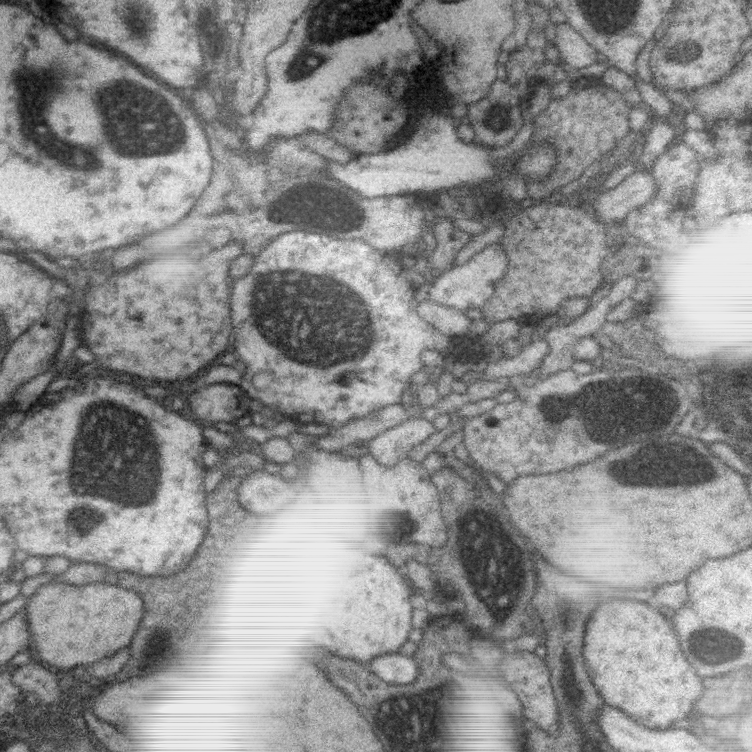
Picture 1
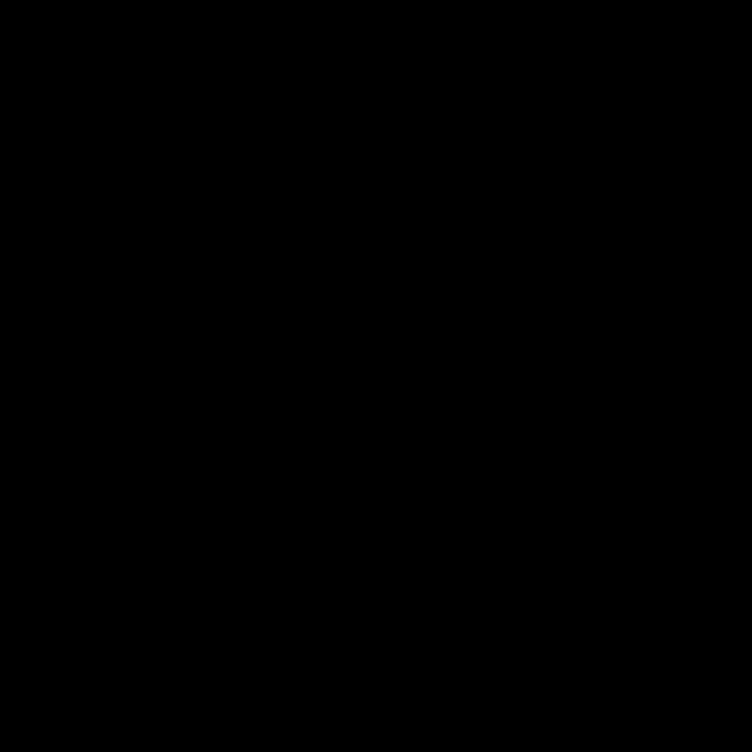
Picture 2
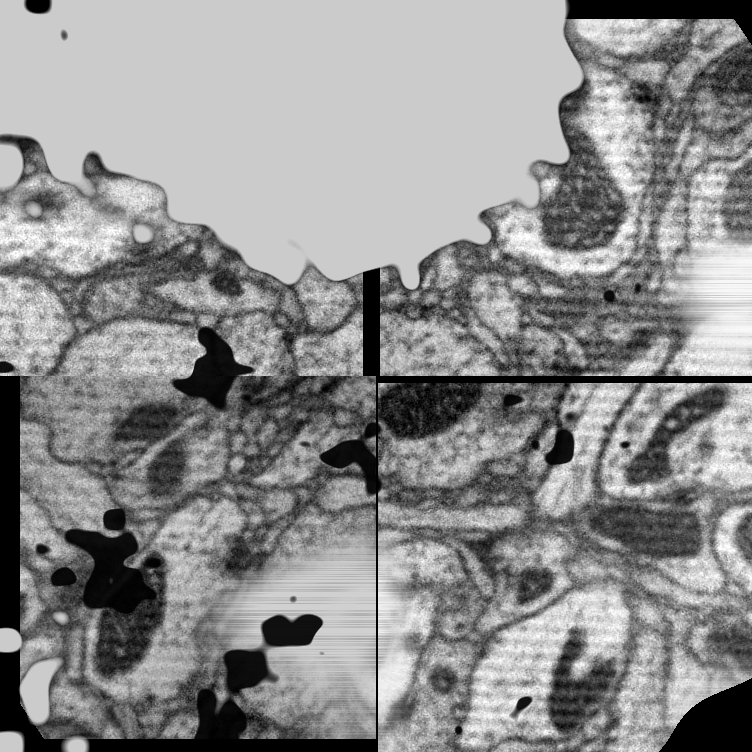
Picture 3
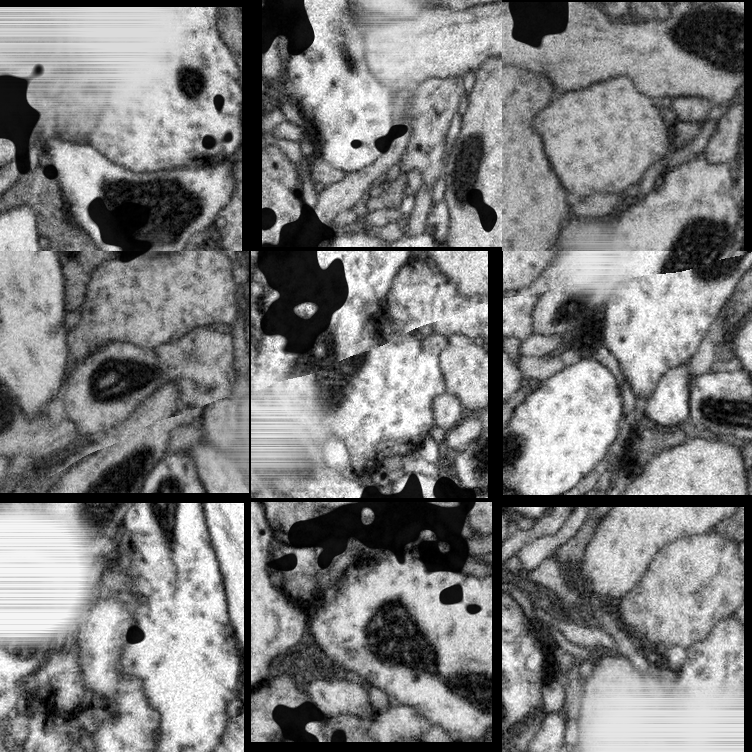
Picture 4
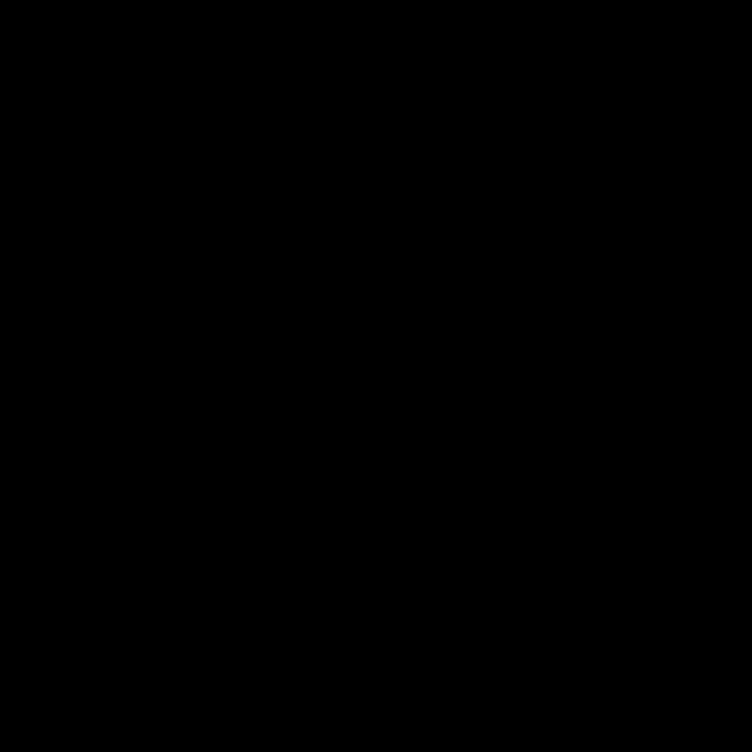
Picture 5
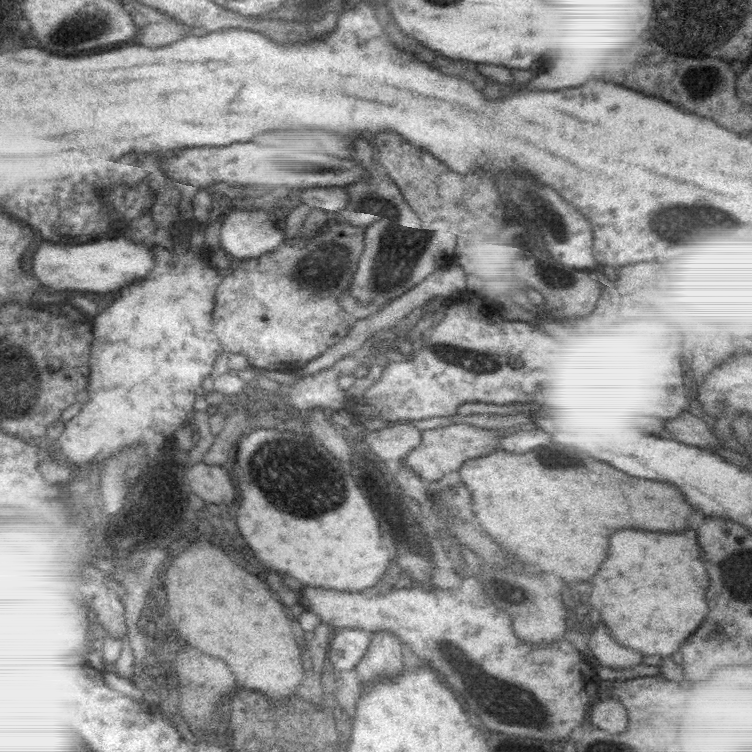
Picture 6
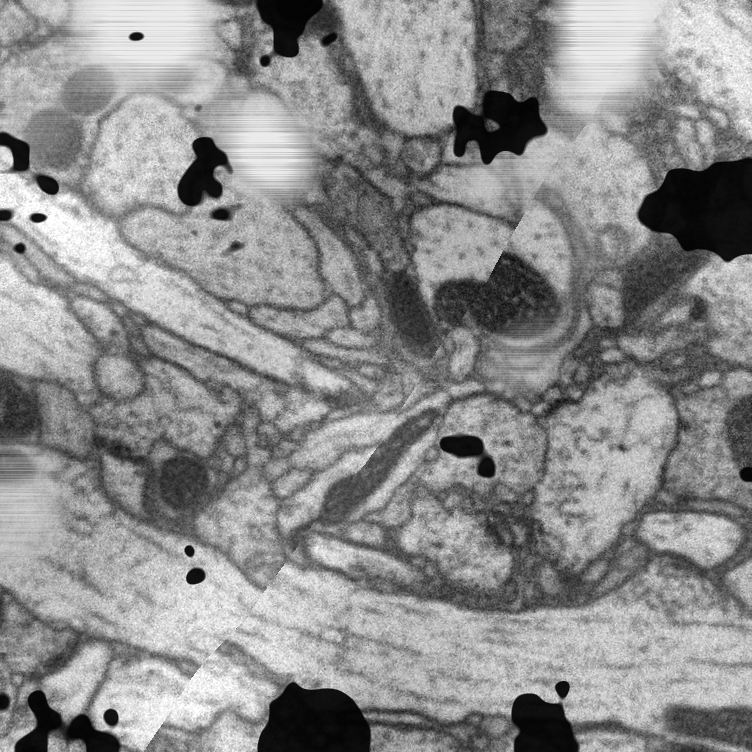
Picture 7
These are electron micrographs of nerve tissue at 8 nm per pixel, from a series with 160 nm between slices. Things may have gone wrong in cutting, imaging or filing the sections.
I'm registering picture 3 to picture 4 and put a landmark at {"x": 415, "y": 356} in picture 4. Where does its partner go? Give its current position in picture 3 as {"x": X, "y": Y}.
{"x": 332, "y": 370}

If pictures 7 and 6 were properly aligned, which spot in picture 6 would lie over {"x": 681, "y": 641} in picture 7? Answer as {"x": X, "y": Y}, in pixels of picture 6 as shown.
{"x": 55, "y": 158}

